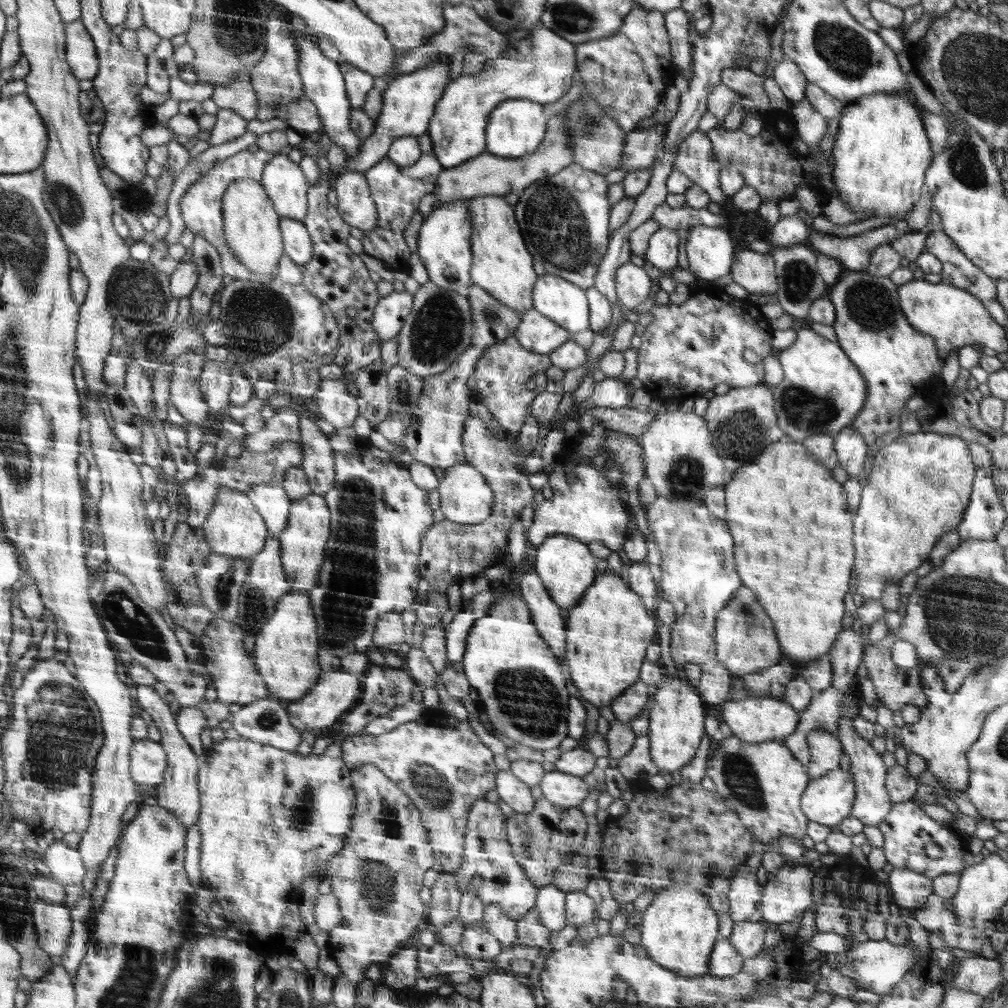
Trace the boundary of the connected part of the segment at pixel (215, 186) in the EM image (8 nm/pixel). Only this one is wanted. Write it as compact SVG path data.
M247 149L240 154L224 160L214 168L210 169L204 177L194 186L188 190L188 194L184 195L181 201L181 212L183 218L187 223L193 234L204 236L206 240L210 241L221 252L223 258L223 267L225 274L234 278L234 280L254 279L254 273L248 269L248 265L236 255L236 251L230 247L228 237L226 237L226 223L225 222L225 196L228 189L241 178L252 177L257 181L261 181L264 167L270 162L274 154L265 151Z

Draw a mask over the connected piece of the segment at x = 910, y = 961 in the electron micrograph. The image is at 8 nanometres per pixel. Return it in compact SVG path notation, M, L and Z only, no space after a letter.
M914 917L906 918L907 926L911 930L911 938L908 939L908 945L894 945L885 938L882 940L867 940L864 942L855 942L852 950L840 953L824 954L826 962L834 970L840 972L844 976L849 976L857 982L857 986L864 990L871 990L876 994L888 994L904 976L912 970L912 966L916 964L916 960L924 960L926 954L932 950L928 936L930 932L922 927L920 922Z

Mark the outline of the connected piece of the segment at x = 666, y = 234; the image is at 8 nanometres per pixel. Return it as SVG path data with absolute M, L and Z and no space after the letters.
M660 227L650 237L643 258L661 270L674 269L678 264L679 238L677 231Z

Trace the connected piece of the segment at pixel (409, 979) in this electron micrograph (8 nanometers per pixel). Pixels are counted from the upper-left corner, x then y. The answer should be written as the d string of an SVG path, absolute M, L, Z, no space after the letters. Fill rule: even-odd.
M412 944L403 948L387 960L388 966L383 966L384 977L381 982L390 989L406 990L416 985L419 974L419 946Z

